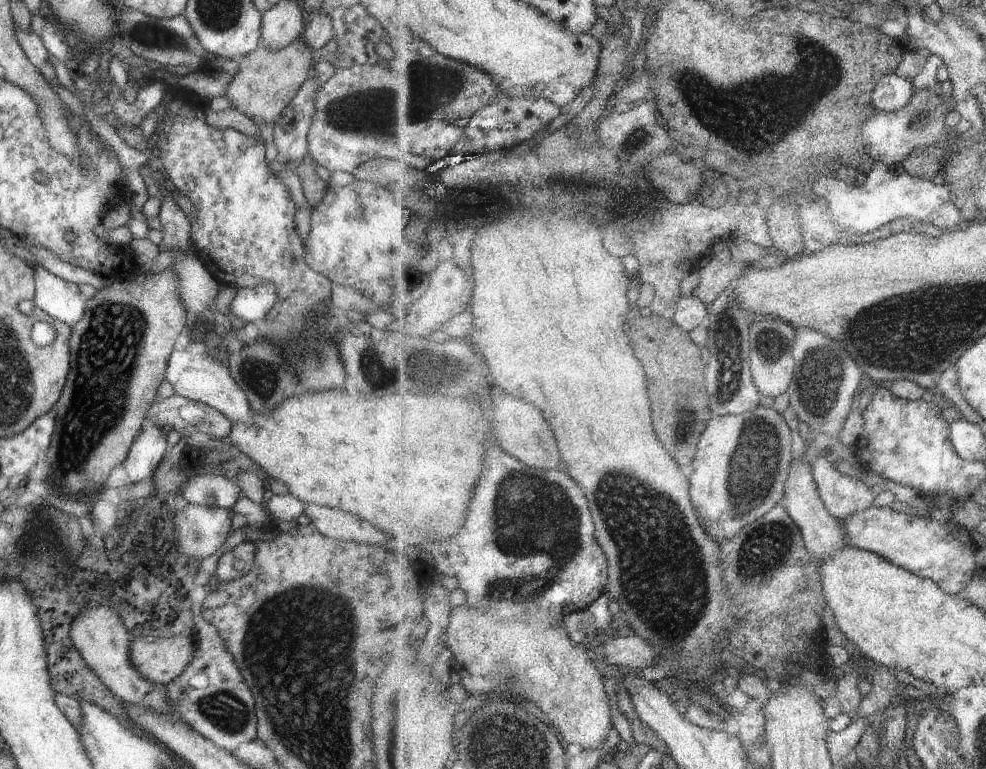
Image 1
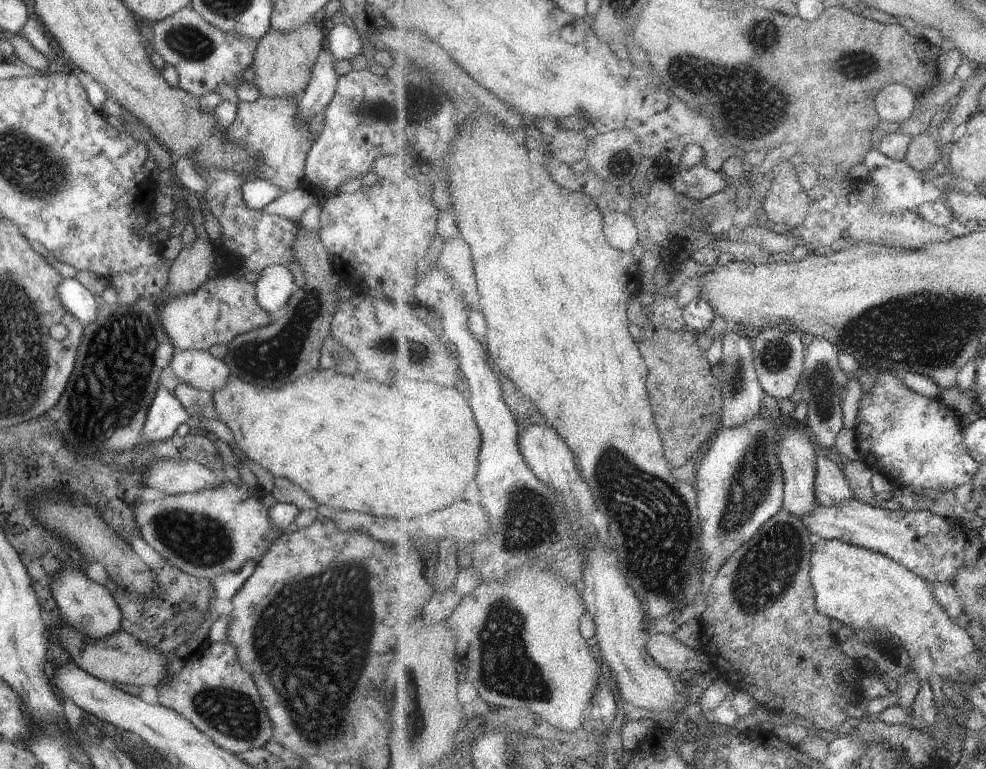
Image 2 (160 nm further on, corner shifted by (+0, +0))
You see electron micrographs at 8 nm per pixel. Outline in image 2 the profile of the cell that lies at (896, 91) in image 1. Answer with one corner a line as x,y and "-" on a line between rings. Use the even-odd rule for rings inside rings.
895,83
877,96
877,108
883,121
901,123
911,118
917,95
907,86

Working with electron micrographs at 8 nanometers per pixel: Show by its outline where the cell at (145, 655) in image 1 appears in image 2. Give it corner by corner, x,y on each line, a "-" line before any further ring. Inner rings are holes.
61,619
57,632
57,640
62,649
82,671
98,678
99,680
121,684
134,684
135,686
157,686
165,672
165,660
159,656
159,652
145,648
139,644
130,634
124,631
115,631
102,639
86,639
76,630

